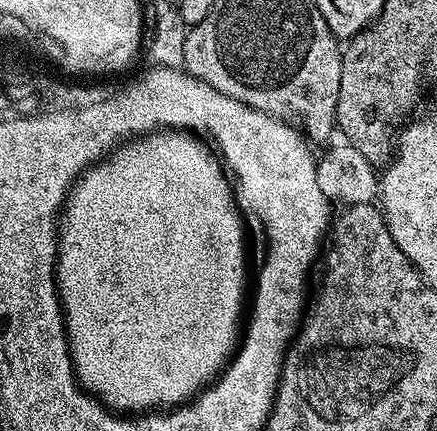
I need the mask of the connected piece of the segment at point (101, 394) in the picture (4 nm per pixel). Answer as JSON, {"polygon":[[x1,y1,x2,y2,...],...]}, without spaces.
{"polygon":[[160,130,132,138,118,145,109,158,80,172,75,185,67,194,67,201,63,203,61,219,57,224,59,251,55,254,55,287,59,289,59,305,63,308,63,326,67,330,71,365,75,379,84,392,116,413,143,414,160,406,178,406,190,401,214,381,226,368,241,336,241,317,245,312,243,291,249,288,247,240,243,237,243,224,245,220,235,202,232,181,220,157,198,135,189,132]]}

